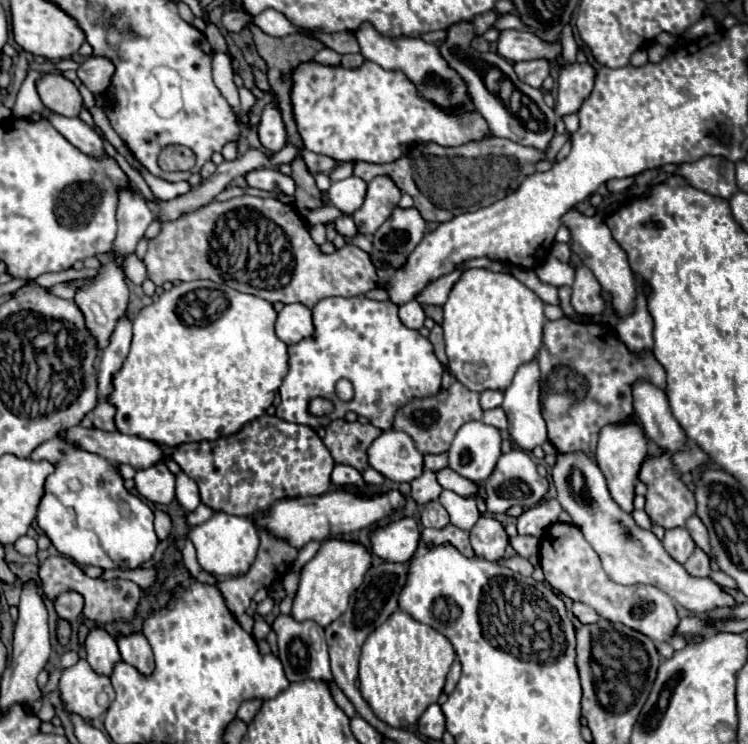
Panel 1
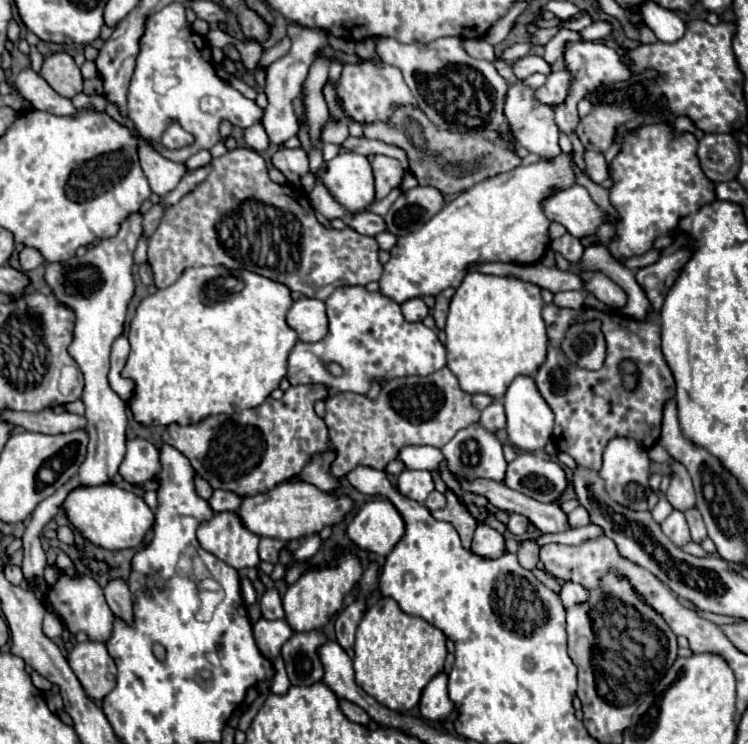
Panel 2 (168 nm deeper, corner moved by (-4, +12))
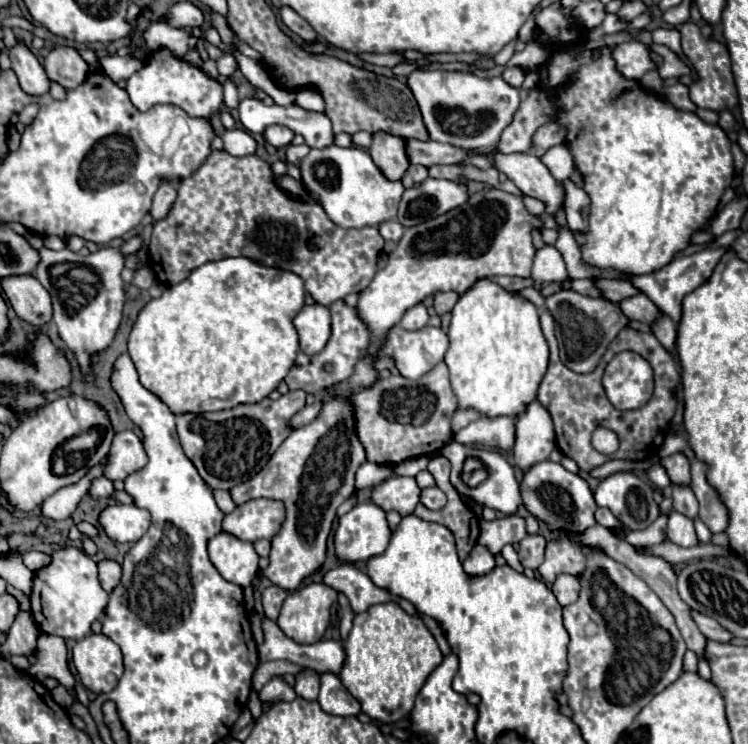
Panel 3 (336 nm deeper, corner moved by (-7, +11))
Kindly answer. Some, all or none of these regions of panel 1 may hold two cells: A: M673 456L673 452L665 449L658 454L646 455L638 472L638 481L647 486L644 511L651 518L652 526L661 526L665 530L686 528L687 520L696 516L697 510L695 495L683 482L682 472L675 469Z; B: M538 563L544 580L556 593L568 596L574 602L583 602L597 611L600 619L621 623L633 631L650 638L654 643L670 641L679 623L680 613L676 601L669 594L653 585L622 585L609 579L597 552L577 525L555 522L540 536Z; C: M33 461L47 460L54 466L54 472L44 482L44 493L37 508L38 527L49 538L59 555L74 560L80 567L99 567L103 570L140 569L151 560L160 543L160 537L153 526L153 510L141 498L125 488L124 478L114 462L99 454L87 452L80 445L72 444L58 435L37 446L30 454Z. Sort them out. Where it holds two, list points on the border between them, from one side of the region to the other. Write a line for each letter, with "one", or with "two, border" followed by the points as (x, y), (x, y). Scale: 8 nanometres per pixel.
A: one
B: one
C: one

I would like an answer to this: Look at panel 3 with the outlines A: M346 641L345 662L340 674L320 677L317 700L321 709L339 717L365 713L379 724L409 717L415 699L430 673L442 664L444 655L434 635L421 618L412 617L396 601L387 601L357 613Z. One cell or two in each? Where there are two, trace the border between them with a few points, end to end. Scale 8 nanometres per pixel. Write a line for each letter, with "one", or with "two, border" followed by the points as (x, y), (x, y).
A: two, border (339, 675), (339, 680), (357, 700), (362, 712)

